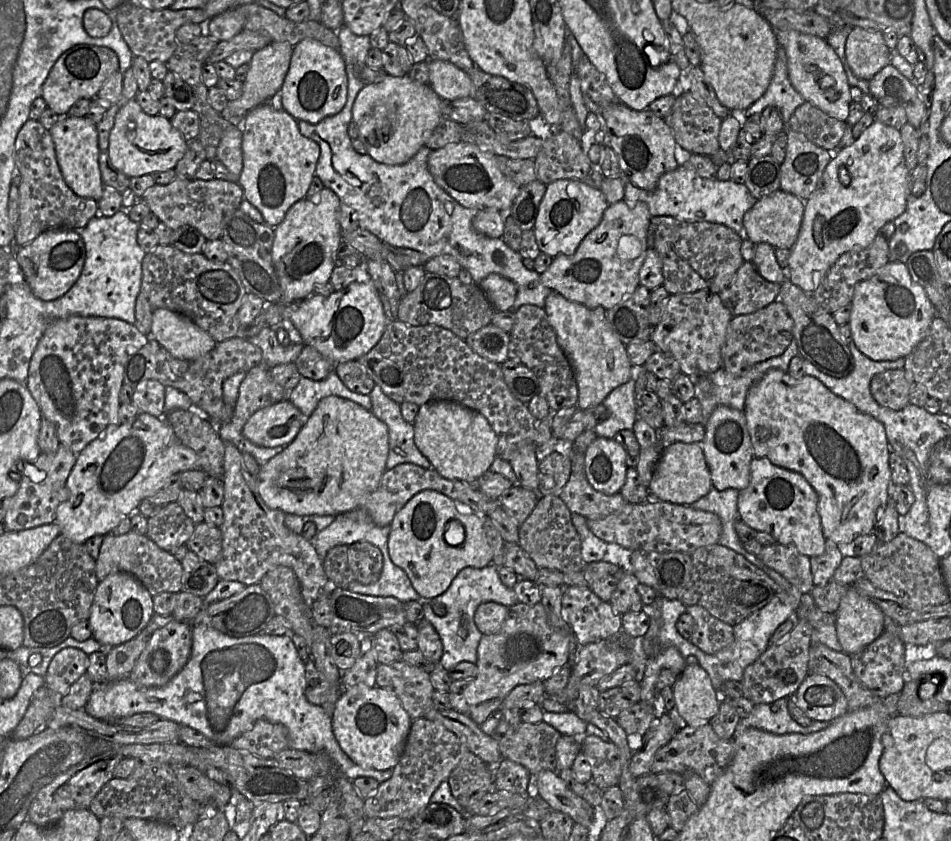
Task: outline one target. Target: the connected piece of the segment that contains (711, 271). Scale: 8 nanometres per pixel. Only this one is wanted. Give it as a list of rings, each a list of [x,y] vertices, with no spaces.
[[[656,216],[650,221],[653,247],[662,261],[663,286],[669,294],[707,290],[718,294],[732,283],[743,264],[742,235],[711,222],[688,223],[671,216]]]

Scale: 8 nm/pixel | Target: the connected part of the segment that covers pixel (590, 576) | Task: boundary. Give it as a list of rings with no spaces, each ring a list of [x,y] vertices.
[[[603,560],[586,564],[583,572],[588,587],[605,602],[609,602],[624,573],[618,565]]]

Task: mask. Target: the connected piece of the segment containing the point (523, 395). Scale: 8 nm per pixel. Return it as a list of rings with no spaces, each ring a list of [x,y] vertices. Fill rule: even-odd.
[[[508,359],[501,364],[504,381],[515,398],[528,404],[540,395],[540,385],[534,372],[519,360]]]

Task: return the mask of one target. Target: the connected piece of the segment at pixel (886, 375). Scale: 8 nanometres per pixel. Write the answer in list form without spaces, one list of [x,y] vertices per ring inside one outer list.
[[[903,368],[893,369],[874,375],[870,382],[870,391],[879,405],[900,410],[910,404],[912,385]]]

